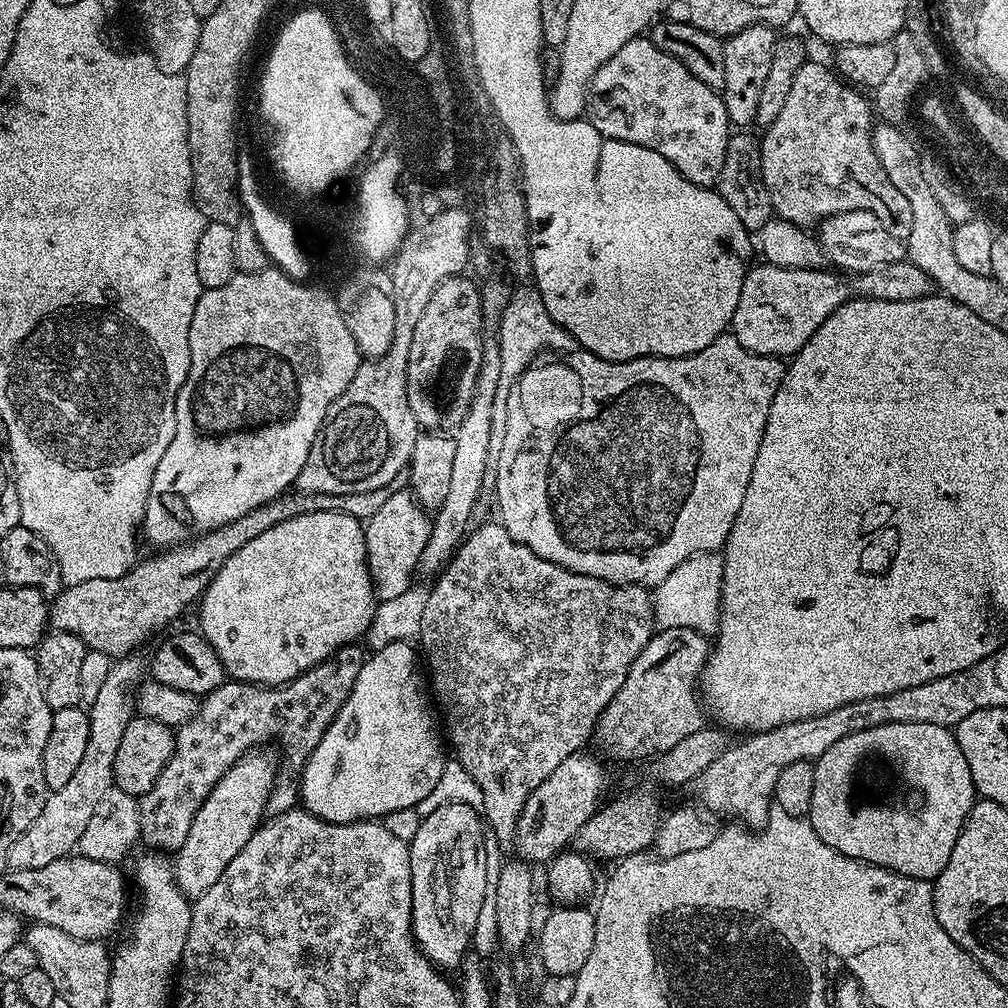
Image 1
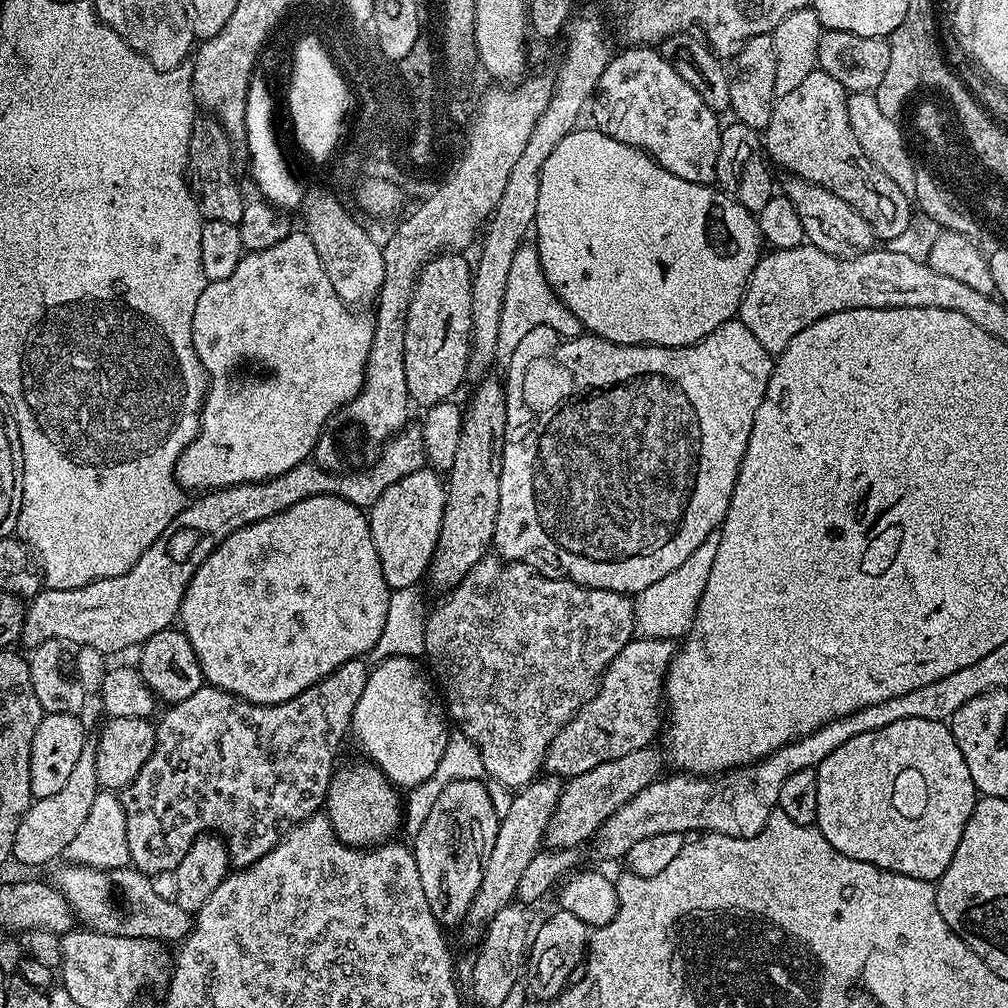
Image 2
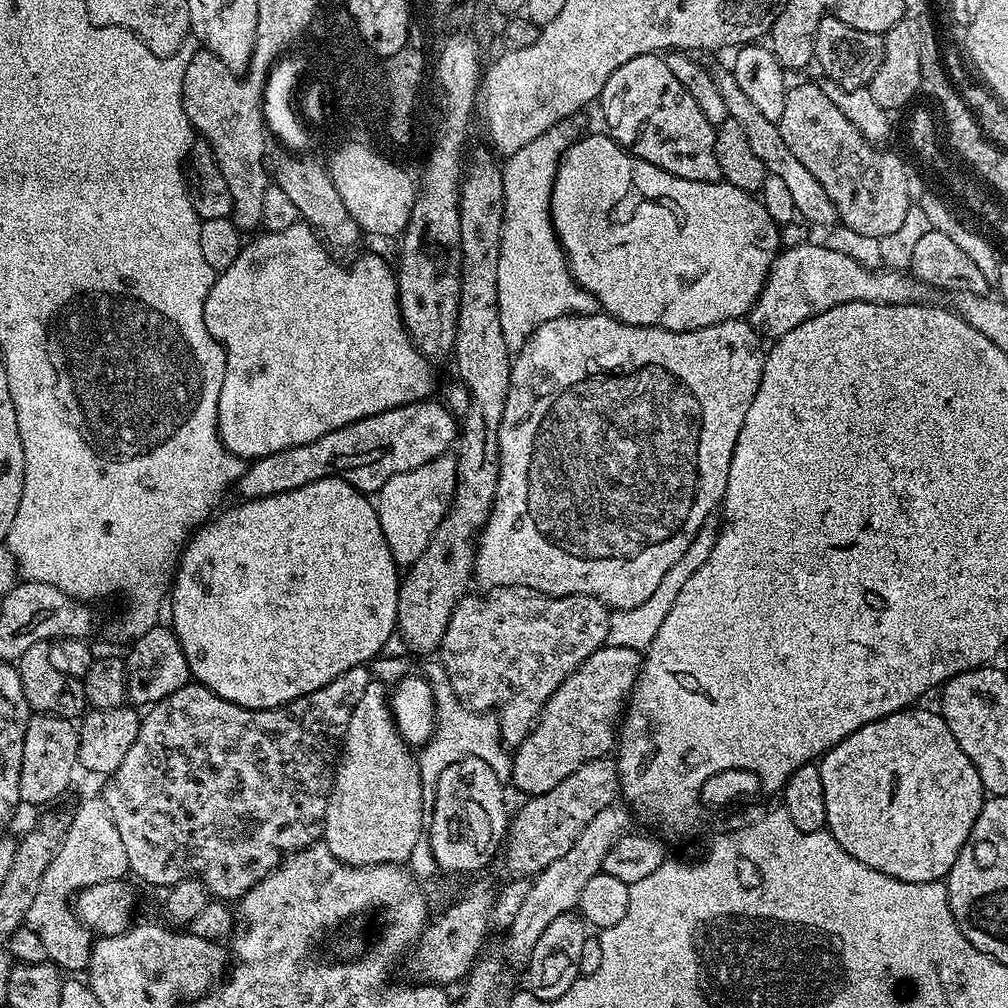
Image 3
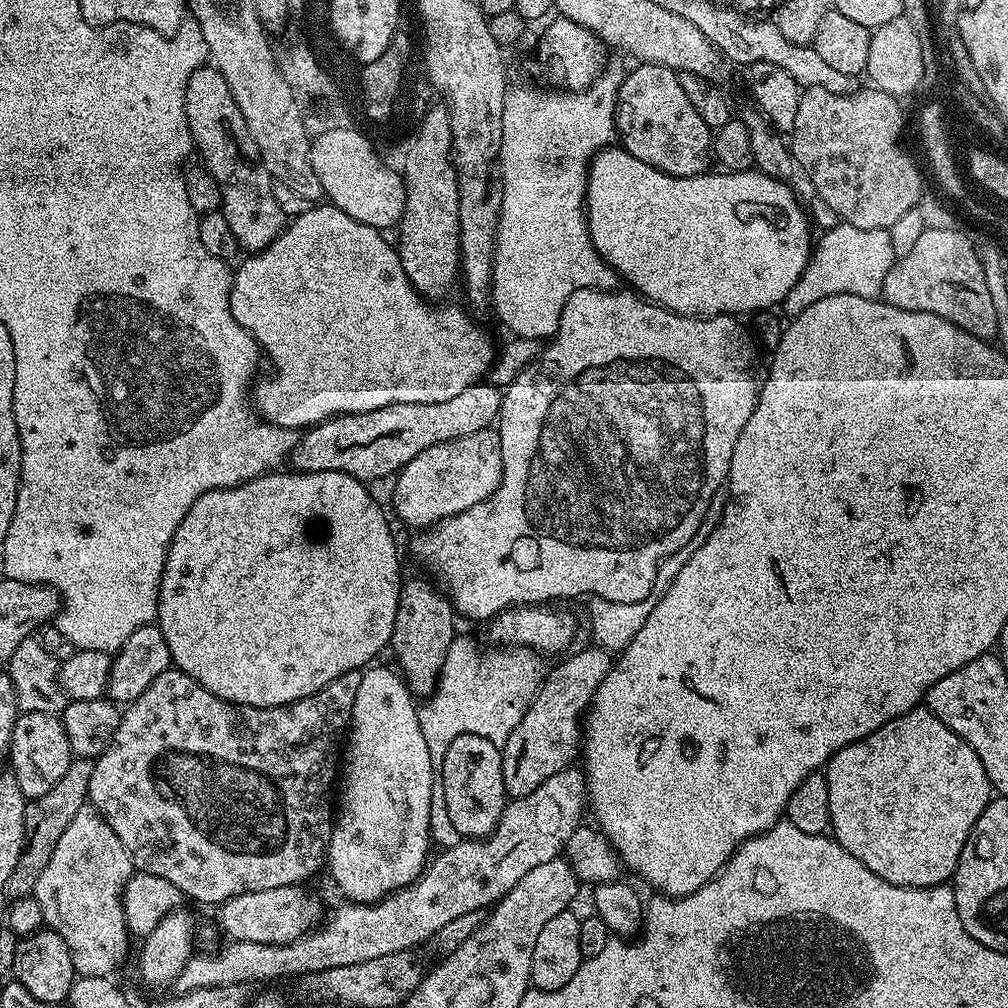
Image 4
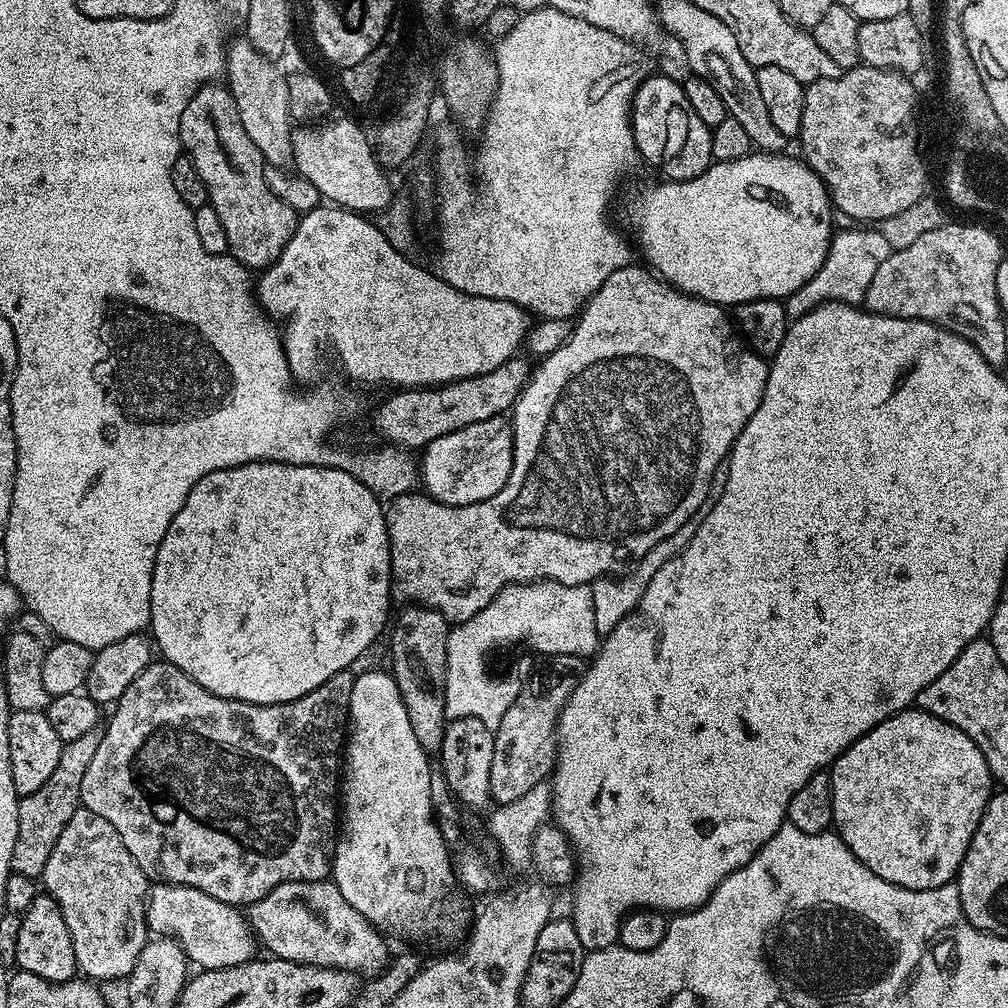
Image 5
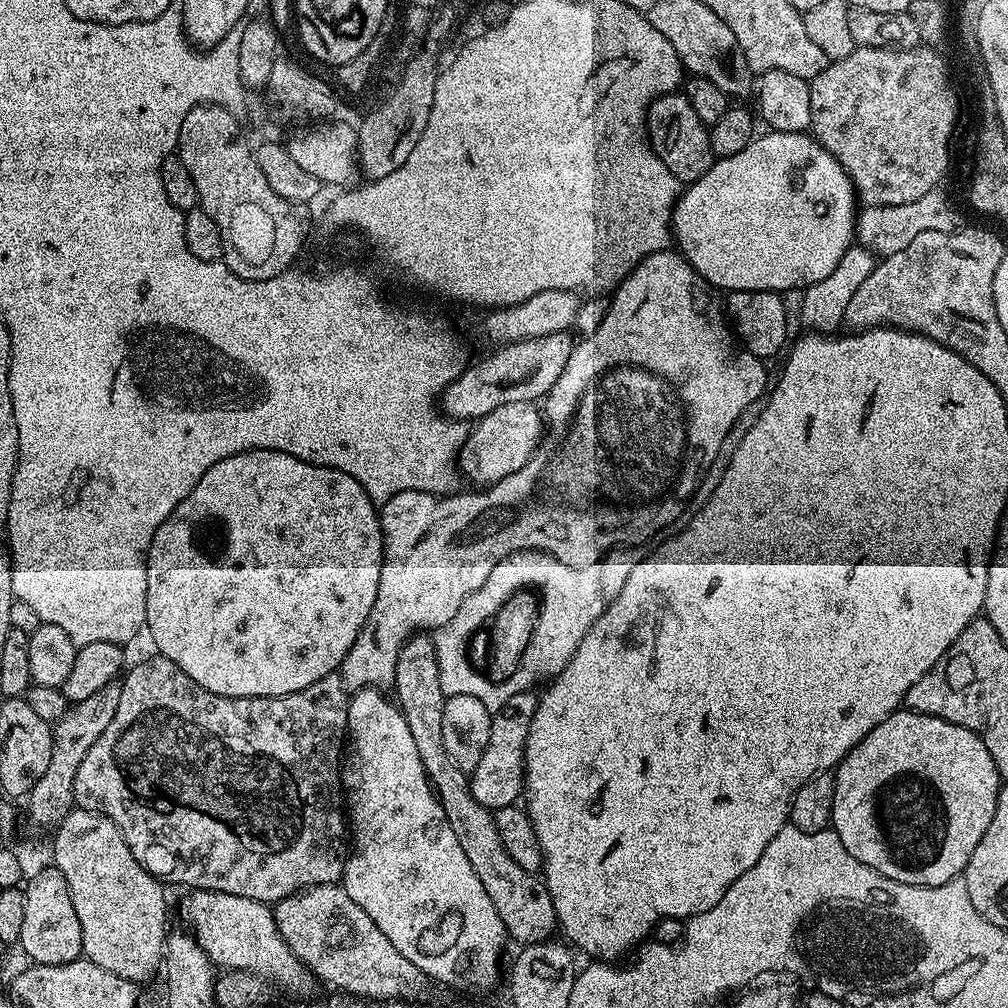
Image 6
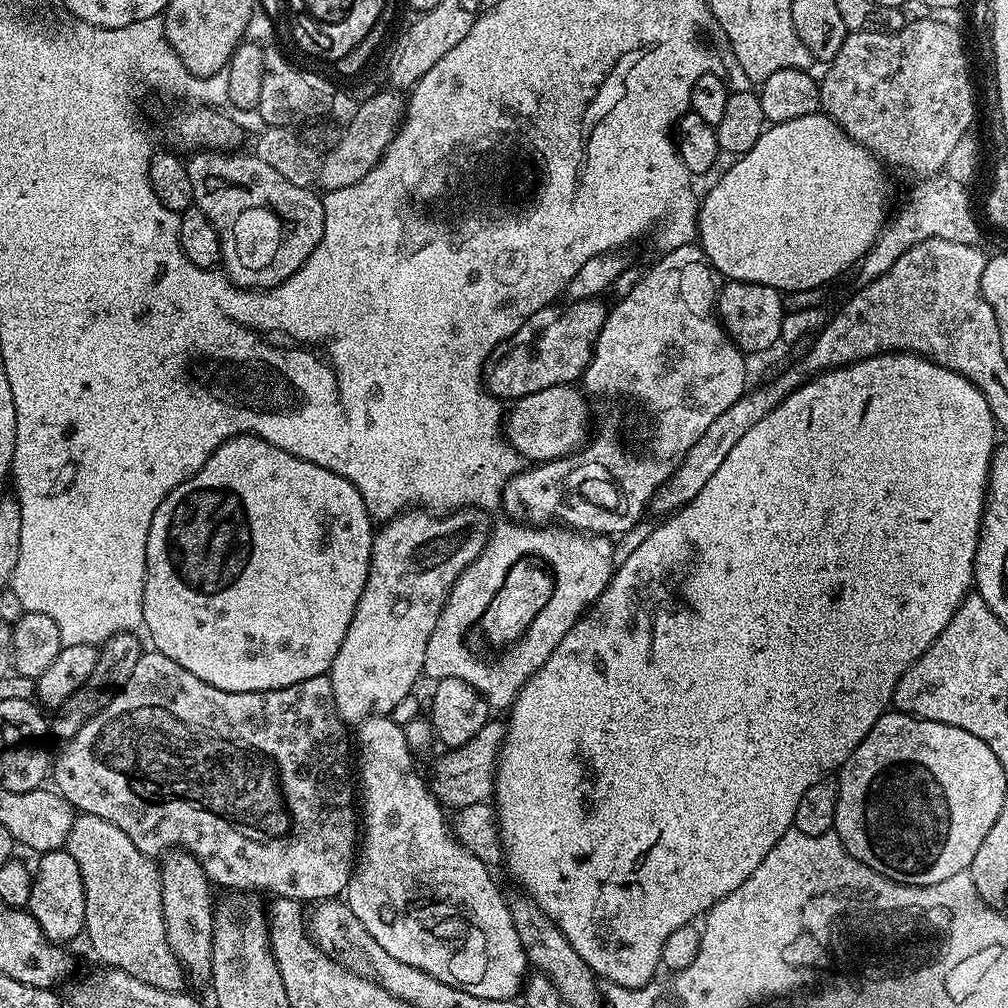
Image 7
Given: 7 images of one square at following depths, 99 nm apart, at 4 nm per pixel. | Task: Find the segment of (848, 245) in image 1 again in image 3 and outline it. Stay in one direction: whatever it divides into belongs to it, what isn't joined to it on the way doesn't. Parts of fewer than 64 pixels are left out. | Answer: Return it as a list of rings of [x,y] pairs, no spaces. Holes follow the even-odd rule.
[[[727,67],[715,69],[714,75],[718,90],[721,91],[722,98],[726,101],[726,110],[730,119],[738,122],[738,126],[742,126],[742,130],[746,130],[746,139],[754,149],[754,155],[757,158],[762,158],[765,173],[772,173],[783,179],[783,183],[790,190],[791,197],[794,198],[797,213],[801,217],[804,215],[810,223],[817,224],[824,230],[831,229],[838,220],[836,204],[830,198],[830,194],[826,194],[826,190],[822,190],[822,182],[818,182],[818,178],[814,178],[814,174],[810,174],[810,170],[806,170],[806,166],[802,166],[802,162],[798,162],[798,158],[794,158],[790,146],[786,146],[786,142],[782,142],[779,123],[765,118],[754,107],[754,102],[750,102],[750,98],[746,98],[745,92],[739,88],[738,78],[734,78],[734,74]]]

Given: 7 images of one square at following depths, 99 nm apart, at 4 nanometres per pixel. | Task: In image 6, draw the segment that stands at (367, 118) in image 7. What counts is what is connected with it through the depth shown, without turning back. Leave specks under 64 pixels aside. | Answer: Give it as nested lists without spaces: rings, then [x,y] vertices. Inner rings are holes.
[[[444,15],[439,19],[431,32],[431,42],[427,44],[428,53],[423,54],[408,68],[408,78],[404,81],[403,87],[395,99],[383,108],[383,111],[376,112],[371,119],[364,124],[361,141],[364,143],[364,163],[367,165],[367,172],[371,173],[371,181],[386,178],[386,174],[394,174],[406,158],[418,146],[418,138],[422,138],[422,130],[426,130],[430,118],[430,106],[434,106],[434,86],[438,75],[438,64],[436,68],[436,51],[444,39],[449,39],[450,18]]]

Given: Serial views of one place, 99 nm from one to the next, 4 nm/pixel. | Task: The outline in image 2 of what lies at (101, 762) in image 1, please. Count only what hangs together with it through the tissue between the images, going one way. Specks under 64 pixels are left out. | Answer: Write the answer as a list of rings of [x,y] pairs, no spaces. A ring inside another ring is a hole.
[[[86,742],[82,746],[82,754],[78,762],[71,768],[62,790],[58,794],[50,794],[50,798],[33,800],[27,812],[18,822],[18,830],[14,834],[11,859],[25,864],[28,868],[36,868],[39,864],[48,864],[51,860],[63,857],[68,851],[70,842],[78,834],[82,822],[86,822],[90,814],[90,806],[94,806],[94,798],[101,791],[96,769],[96,745]]]

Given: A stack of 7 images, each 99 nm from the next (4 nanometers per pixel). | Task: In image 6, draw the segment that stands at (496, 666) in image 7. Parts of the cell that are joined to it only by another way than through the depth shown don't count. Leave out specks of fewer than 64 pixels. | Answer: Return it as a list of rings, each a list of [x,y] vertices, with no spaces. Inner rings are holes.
[[[536,552],[536,564],[546,564],[552,576],[550,580],[536,580],[538,586],[535,591],[540,595],[540,609],[536,612],[536,621],[533,624],[531,621],[526,650],[522,650],[514,668],[499,673],[500,680],[496,680],[493,674],[486,674],[494,654],[493,631],[502,610],[506,610],[510,604],[518,604],[519,595],[525,591],[518,580],[504,586],[496,578],[486,578],[486,582],[482,582],[482,586],[478,586],[478,590],[474,590],[474,594],[470,594],[462,606],[458,606],[458,614],[435,629],[436,657],[445,697],[468,694],[470,698],[478,698],[478,702],[490,710],[499,710],[514,694],[535,689],[539,680],[547,681],[561,672],[578,650],[582,638],[586,638],[594,622],[598,622],[606,607],[606,595],[595,567],[571,568],[553,556],[540,558],[540,552]]]

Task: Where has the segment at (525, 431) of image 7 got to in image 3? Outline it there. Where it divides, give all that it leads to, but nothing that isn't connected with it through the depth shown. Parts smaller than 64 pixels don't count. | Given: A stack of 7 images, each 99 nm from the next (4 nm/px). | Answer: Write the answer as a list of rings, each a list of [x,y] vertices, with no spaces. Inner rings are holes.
[[[445,454],[426,462],[426,466],[418,466],[406,474],[394,474],[394,478],[390,478],[380,487],[380,491],[375,493],[374,503],[378,522],[382,526],[382,534],[386,534],[386,546],[390,546],[390,554],[396,559],[397,565],[410,565],[424,553],[434,530],[438,530],[442,518],[448,512],[448,507],[452,505],[452,493],[455,491],[456,457]]]

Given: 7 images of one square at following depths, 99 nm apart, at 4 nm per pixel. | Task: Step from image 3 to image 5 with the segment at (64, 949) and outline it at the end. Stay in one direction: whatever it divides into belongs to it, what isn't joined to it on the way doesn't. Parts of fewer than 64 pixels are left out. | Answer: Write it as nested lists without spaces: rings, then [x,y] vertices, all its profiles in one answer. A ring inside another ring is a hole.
[[[80,807],[66,822],[66,830],[62,830],[54,850],[50,850],[42,888],[60,907],[66,930],[70,930],[77,969],[96,982],[123,981],[128,977],[150,939],[144,921],[150,880],[134,862],[114,826],[89,808]]]

